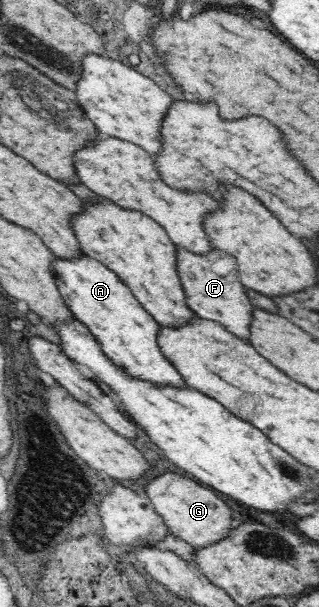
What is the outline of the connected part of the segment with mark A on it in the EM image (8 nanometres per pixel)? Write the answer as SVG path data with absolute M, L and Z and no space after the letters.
M85 254L71 259L55 256L52 268L56 271L56 286L65 304L76 320L89 328L113 364L121 367L129 376L153 382L157 386L182 388L185 385L176 367L161 353L157 321L114 271Z

